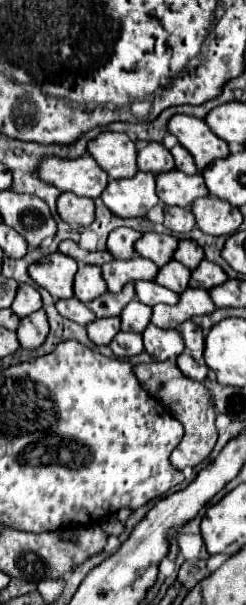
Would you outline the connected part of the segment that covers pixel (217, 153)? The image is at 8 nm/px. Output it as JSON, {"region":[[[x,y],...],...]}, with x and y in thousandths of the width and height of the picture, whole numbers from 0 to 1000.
{"region":[[[711,188],[687,198],[687,218],[720,225],[720,231],[776,251],[793,261],[793,271],[809,278],[809,288],[882,261],[931,258],[931,241],[915,231],[890,231],[866,225],[833,198],[809,198],[793,192]]]}

